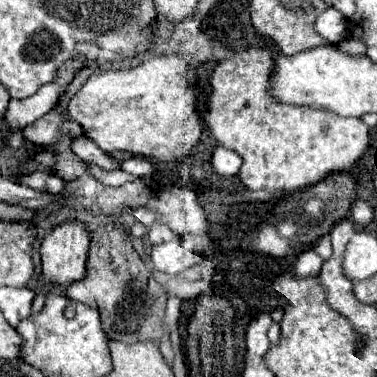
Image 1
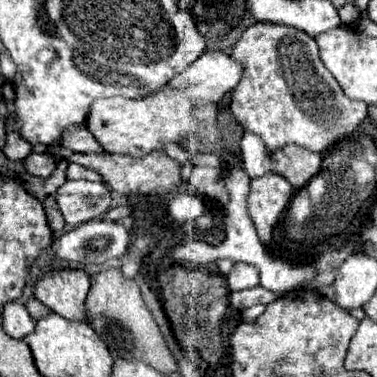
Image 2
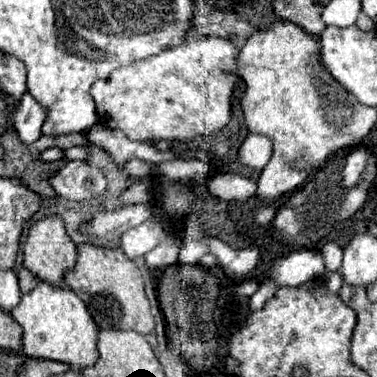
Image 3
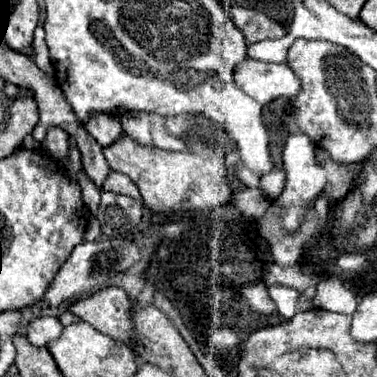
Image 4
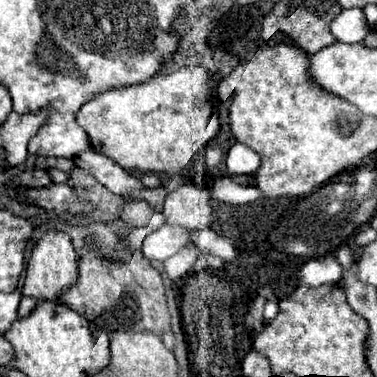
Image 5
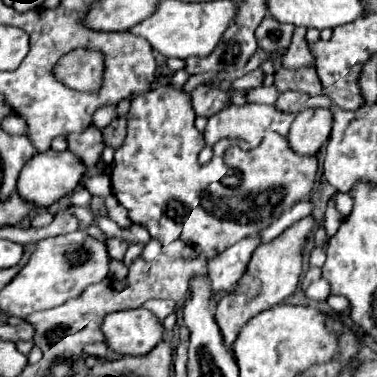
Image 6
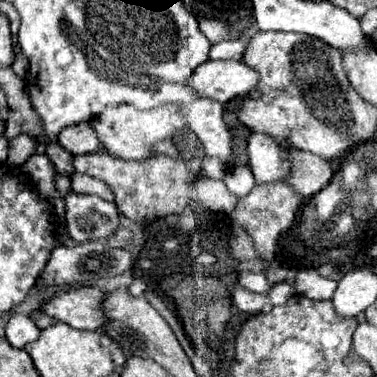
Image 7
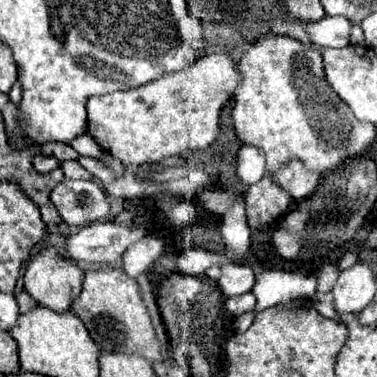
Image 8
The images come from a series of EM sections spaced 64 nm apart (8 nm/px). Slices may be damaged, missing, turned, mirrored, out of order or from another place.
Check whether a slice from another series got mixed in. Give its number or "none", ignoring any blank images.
6

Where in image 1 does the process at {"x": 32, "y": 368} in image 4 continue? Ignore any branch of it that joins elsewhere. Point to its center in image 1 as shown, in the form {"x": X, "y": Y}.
{"x": 0, "y": 339}

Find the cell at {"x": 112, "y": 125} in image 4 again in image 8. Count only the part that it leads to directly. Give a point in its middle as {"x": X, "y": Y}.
{"x": 85, "y": 146}

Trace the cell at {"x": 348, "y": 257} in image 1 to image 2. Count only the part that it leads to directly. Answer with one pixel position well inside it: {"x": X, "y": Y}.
{"x": 358, "y": 279}

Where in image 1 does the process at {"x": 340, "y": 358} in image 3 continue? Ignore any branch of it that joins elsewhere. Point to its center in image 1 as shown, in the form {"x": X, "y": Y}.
{"x": 321, "y": 345}

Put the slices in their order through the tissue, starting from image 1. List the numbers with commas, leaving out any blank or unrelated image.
1, 5, 3, 8, 2, 7, 4

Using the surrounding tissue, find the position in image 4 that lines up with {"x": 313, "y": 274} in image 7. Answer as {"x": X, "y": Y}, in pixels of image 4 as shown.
{"x": 334, "y": 284}

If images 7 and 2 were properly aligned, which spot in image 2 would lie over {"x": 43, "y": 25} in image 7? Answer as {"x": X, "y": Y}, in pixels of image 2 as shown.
{"x": 22, "y": 22}

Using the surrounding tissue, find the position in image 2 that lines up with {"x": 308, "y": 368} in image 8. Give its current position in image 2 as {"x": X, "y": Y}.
{"x": 318, "y": 359}

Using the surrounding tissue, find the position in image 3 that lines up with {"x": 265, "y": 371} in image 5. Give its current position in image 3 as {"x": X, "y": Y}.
{"x": 246, "y": 369}

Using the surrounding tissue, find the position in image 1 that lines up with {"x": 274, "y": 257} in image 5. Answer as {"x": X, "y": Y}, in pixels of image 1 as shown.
{"x": 257, "y": 258}

